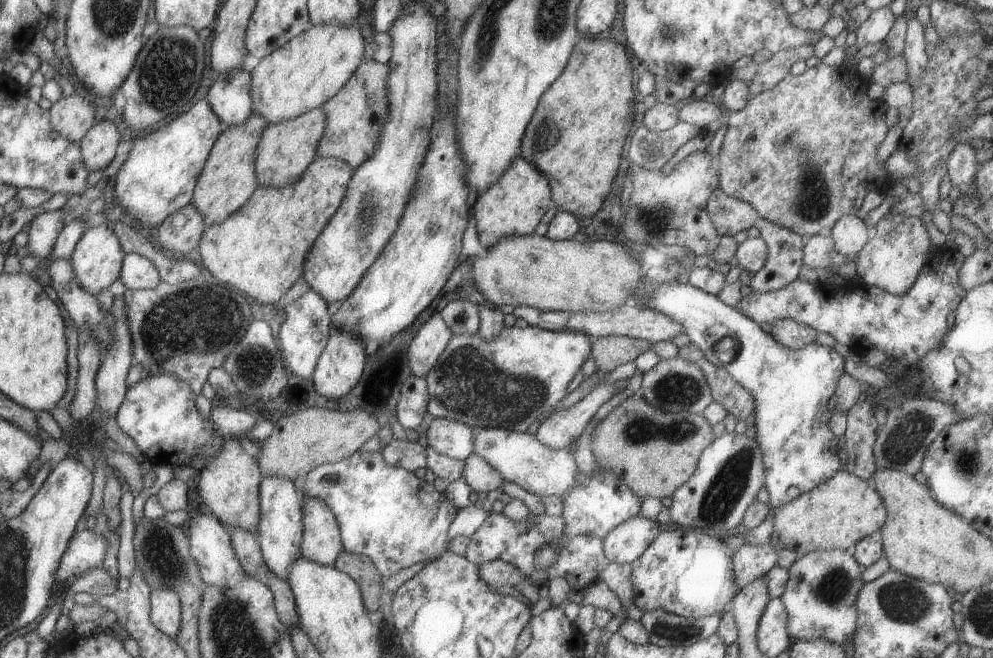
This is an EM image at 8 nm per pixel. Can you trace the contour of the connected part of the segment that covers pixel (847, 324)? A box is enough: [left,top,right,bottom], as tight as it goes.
[734,245,966,376]

